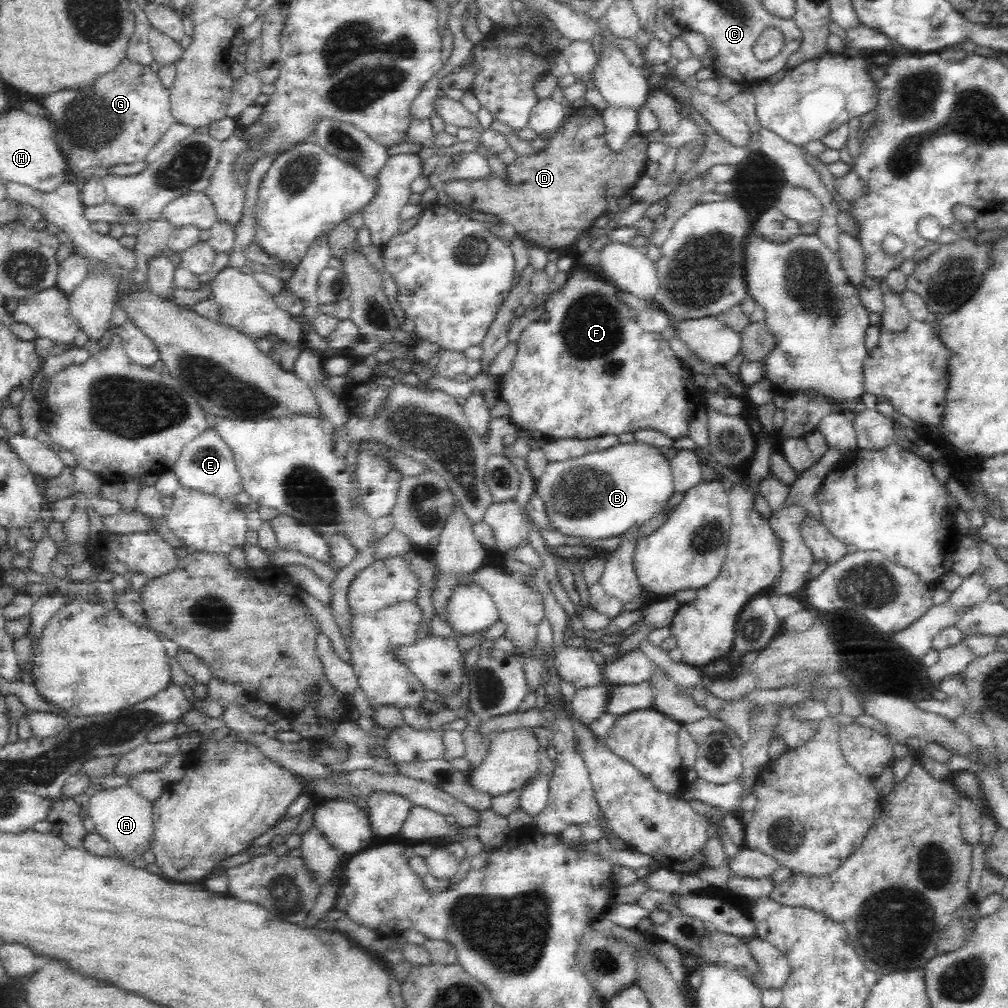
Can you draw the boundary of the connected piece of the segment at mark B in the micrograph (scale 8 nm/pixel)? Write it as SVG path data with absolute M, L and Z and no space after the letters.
M636 441L624 444L618 442L612 448L590 452L569 460L552 460L542 473L533 479L532 488L542 499L551 529L568 537L586 539L607 539L618 536L624 530L636 526L638 522L648 522L664 508L667 496L674 492L669 456L664 456L656 447Z

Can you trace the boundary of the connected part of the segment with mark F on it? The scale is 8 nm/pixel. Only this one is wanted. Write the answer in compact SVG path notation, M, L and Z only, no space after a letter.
M576 266L570 271L568 281L561 290L550 295L549 303L546 304L548 318L532 321L520 332L520 337L516 340L516 354L514 354L512 368L498 378L500 400L510 407L508 417L518 430L536 432L546 439L586 439L604 434L632 433L640 428L652 428L672 440L687 434L686 416L694 412L694 409L703 402L703 390L694 383L692 373L681 365L667 341L662 339L658 333L645 331L639 324L636 324L634 309L620 302L615 295L615 290L612 284L604 281L598 273L593 273L592 269Z

